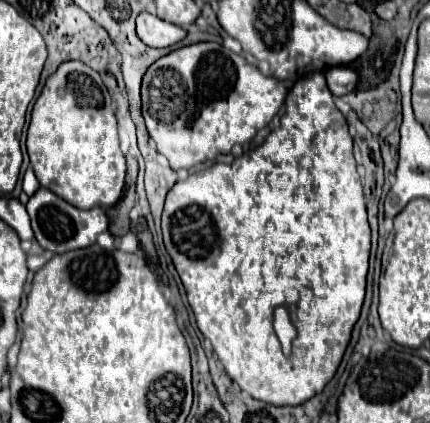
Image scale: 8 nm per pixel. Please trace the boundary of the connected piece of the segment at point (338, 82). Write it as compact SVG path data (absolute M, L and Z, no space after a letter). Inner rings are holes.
M334 66L326 72L326 80L328 80L328 88L334 96L344 96L356 86L358 74L356 74L356 70L346 68L346 66Z

